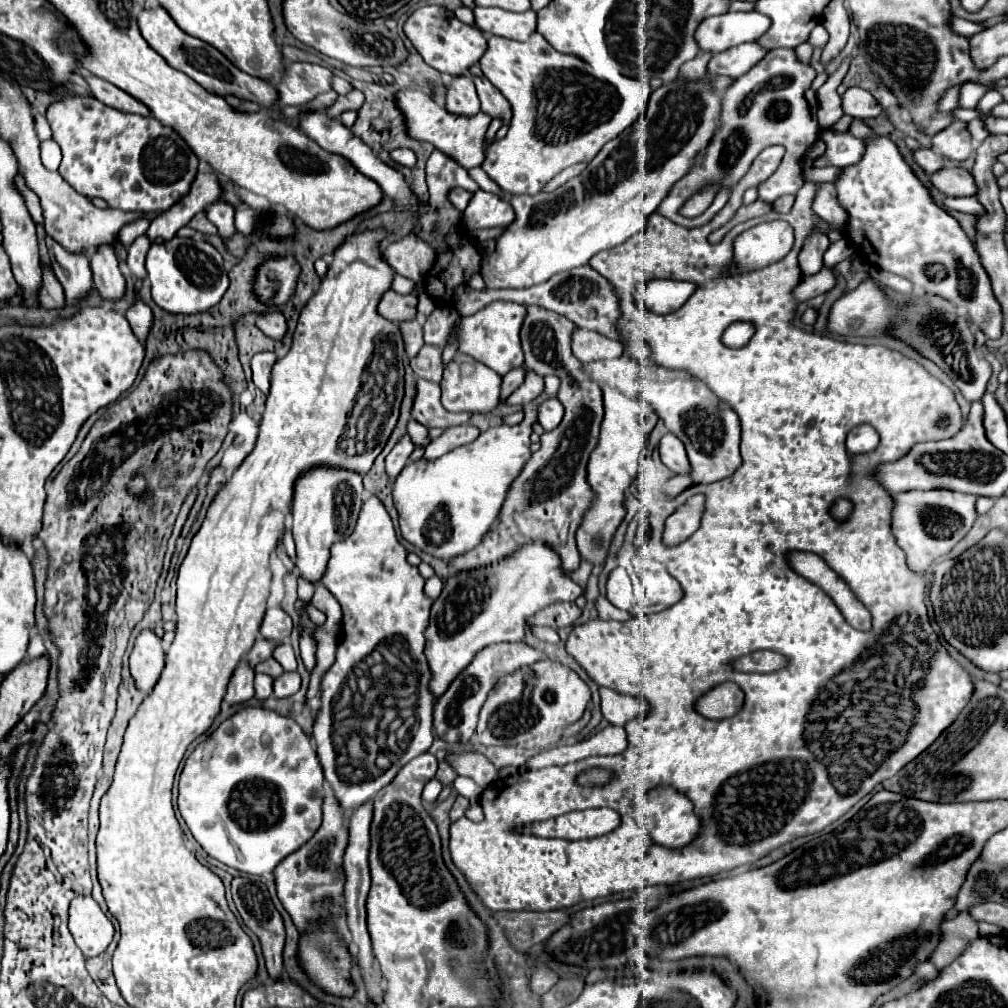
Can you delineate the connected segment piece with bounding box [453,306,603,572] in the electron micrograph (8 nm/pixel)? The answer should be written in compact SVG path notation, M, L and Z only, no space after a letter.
M527 306L527 314L521 326L521 344L525 352L525 366L539 376L553 374L561 380L561 392L557 398L565 408L563 422L541 436L541 448L525 464L519 478L513 482L509 496L501 510L501 522L491 530L479 546L453 560L453 568L477 568L491 564L497 558L511 554L515 548L527 544L527 540L543 540L553 544L563 560L565 572L579 568L581 556L575 542L575 532L583 522L585 512L595 502L595 492L587 482L587 460L599 440L599 426L603 420L601 388L593 382L583 364L571 352L571 334L575 324L565 316L559 316L541 306Z

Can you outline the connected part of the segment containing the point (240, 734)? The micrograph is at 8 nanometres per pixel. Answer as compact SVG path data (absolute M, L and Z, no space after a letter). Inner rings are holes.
M243 708L187 758L179 778L177 806L193 838L211 858L239 872L269 874L285 856L315 834L321 824L323 798L323 770L309 736L303 734L299 724L273 710Z

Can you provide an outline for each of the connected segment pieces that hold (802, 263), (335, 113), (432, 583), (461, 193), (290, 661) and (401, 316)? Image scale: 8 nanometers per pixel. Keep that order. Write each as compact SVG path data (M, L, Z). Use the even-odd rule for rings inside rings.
M813 232L798 256L799 266L803 275L813 276L823 268L823 254L829 248L829 238L821 232Z
M351 90L345 96L337 96L337 100L327 108L331 118L339 118L345 110L359 110L363 106L363 94L359 90Z
M433 576L433 578L425 580L425 594L427 594L429 598L433 598L433 600L435 600L435 598L439 596L441 588L443 588L443 582L441 582L437 576Z
M455 188L455 190L451 190L449 192L449 200L455 204L455 208L459 208L461 212L467 208L467 204L469 204L469 200L471 200L471 192L467 192L467 190L459 190L459 188Z
M279 644L279 646L273 650L271 656L283 666L283 670L287 670L287 672L297 670L297 668L295 668L295 666L297 666L297 660L295 660L295 652L293 652L291 644Z
M393 290L385 292L379 302L379 314L391 322L405 322L417 316L417 296L415 294L397 294Z

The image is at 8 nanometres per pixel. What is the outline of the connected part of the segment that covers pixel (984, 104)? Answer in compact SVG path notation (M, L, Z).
M989 90L989 92L979 100L977 108L979 108L981 112L989 112L993 106L997 106L997 104L1001 104L1001 102L1003 102L1003 96L1001 96L997 90Z

